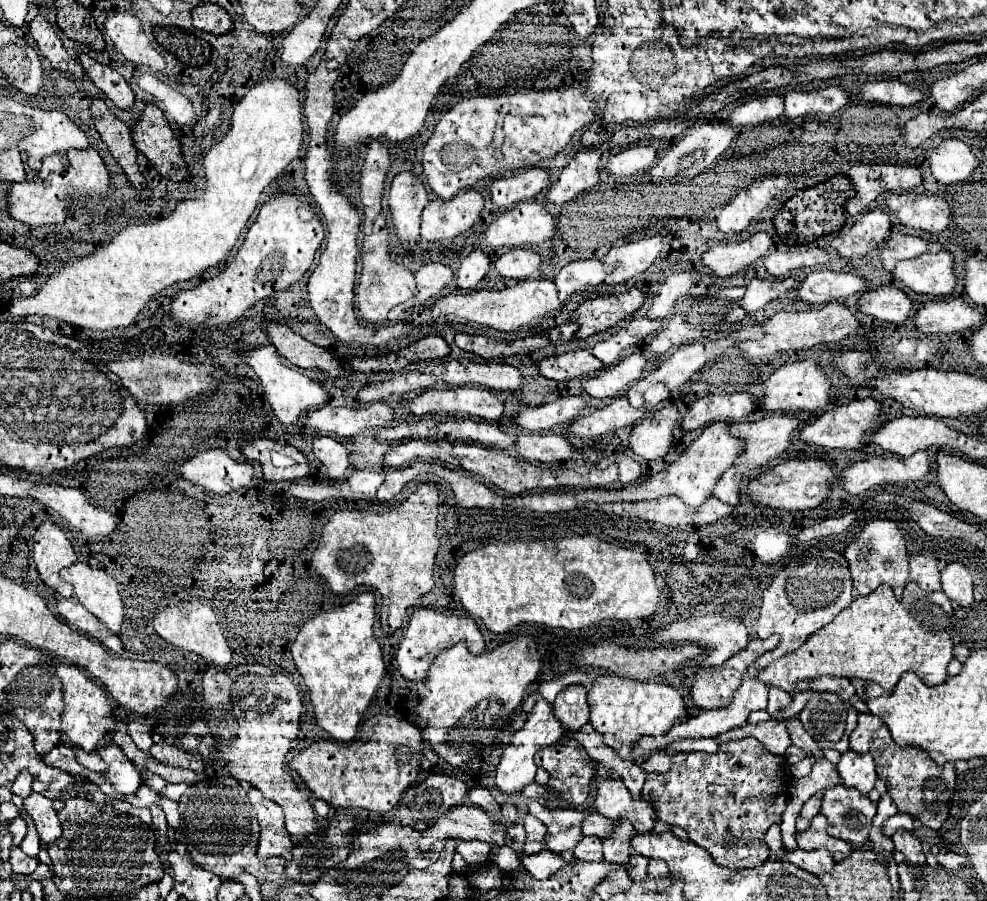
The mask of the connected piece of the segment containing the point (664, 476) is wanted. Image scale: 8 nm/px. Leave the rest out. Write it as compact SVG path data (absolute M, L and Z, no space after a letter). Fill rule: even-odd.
M714 422L704 428L704 432L690 444L684 446L684 450L678 454L674 462L668 464L668 468L660 470L658 474L650 476L644 482L634 482L624 488L622 500L650 500L650 498L662 498L662 496L678 496L682 502L690 506L700 506L710 498L712 486L718 482L718 478L734 464L738 454L742 452L742 440L730 436L726 422Z

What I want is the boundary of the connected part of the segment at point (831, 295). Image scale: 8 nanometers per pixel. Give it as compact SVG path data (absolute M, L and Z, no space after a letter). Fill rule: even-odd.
M816 270L806 274L796 292L798 298L806 304L828 304L832 300L848 298L864 290L868 290L866 282L854 274Z

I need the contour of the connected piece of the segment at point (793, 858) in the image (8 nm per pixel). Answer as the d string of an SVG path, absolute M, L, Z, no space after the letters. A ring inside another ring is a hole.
M820 848L820 850L812 850L812 852L806 852L806 850L794 850L794 852L784 852L780 856L782 860L786 862L792 862L796 866L800 866L802 870L808 870L810 874L814 876L822 876L826 872L830 872L834 868L834 858L832 854L826 850L826 848Z

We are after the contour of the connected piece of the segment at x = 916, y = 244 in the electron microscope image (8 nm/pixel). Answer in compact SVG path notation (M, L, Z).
M892 234L888 242L882 246L882 266L886 272L892 272L896 262L906 260L906 258L918 258L924 252L938 252L940 244L938 242L928 242L920 236L908 236L908 234Z

